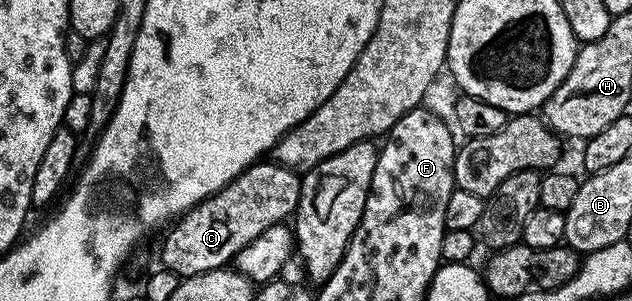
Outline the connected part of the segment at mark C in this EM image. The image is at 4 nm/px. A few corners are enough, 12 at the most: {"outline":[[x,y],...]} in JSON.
{"outline":[[251,164],[167,229],[163,267],[231,265],[287,221],[301,177]]}

